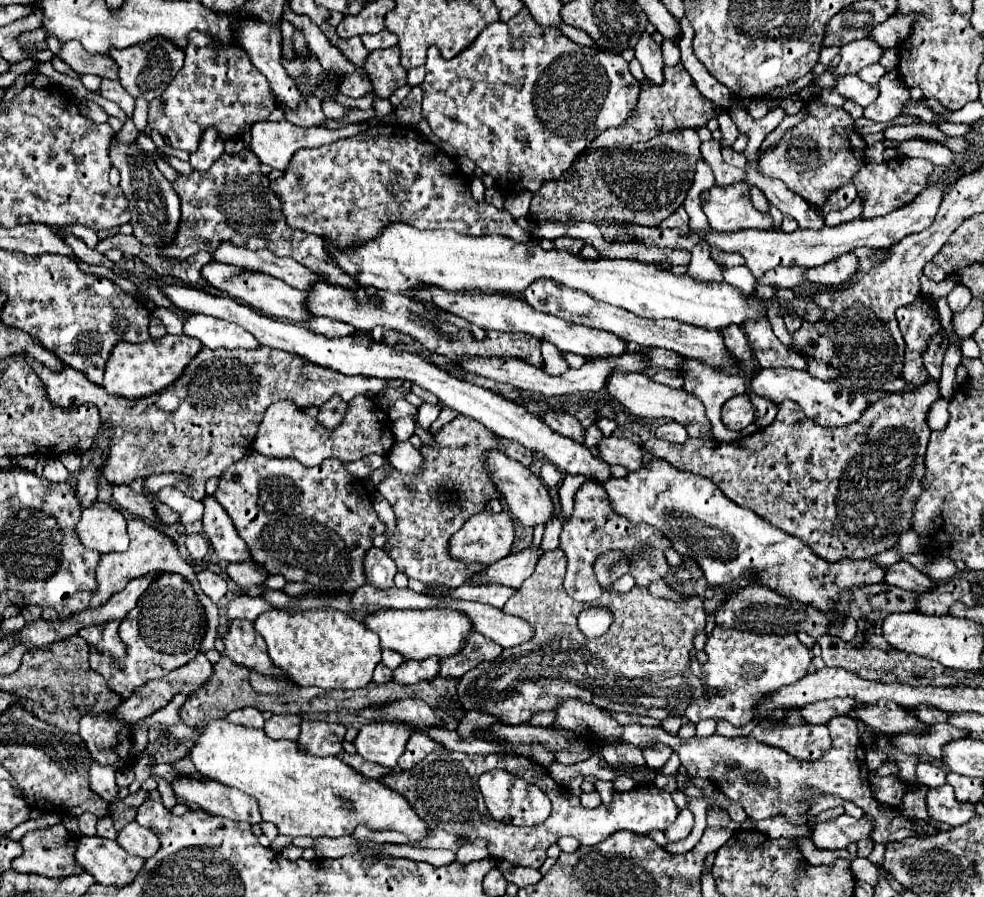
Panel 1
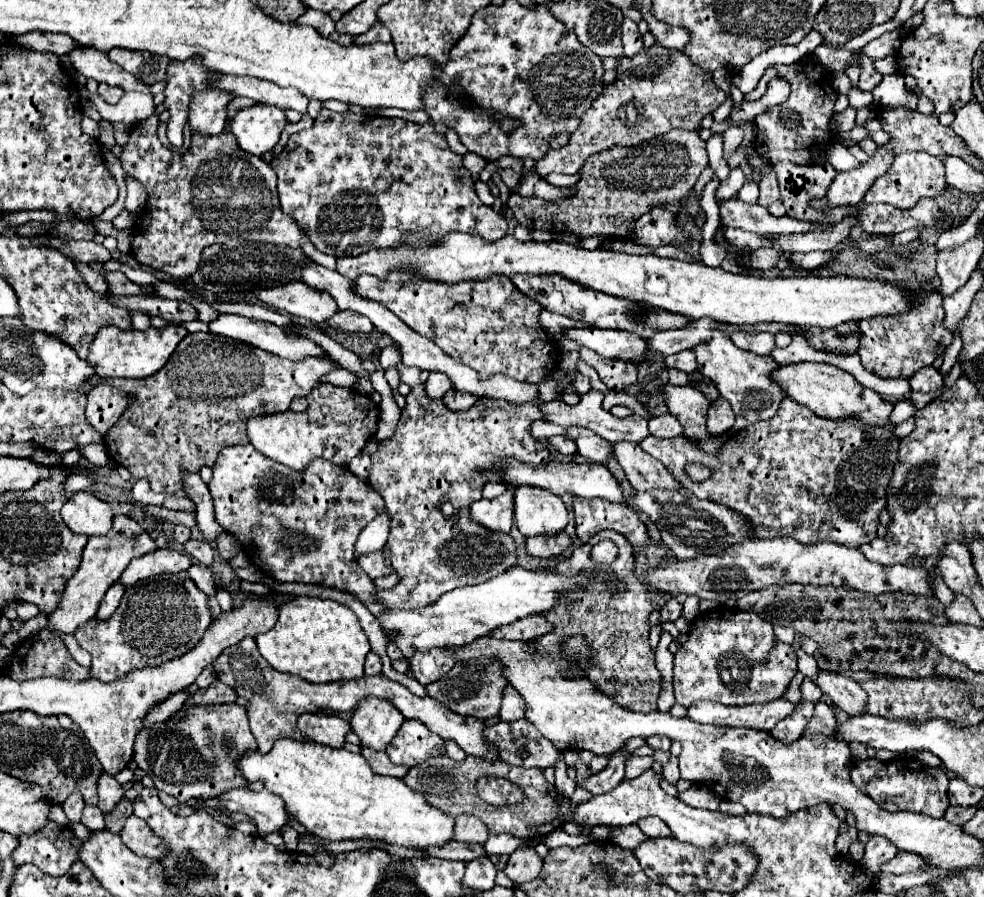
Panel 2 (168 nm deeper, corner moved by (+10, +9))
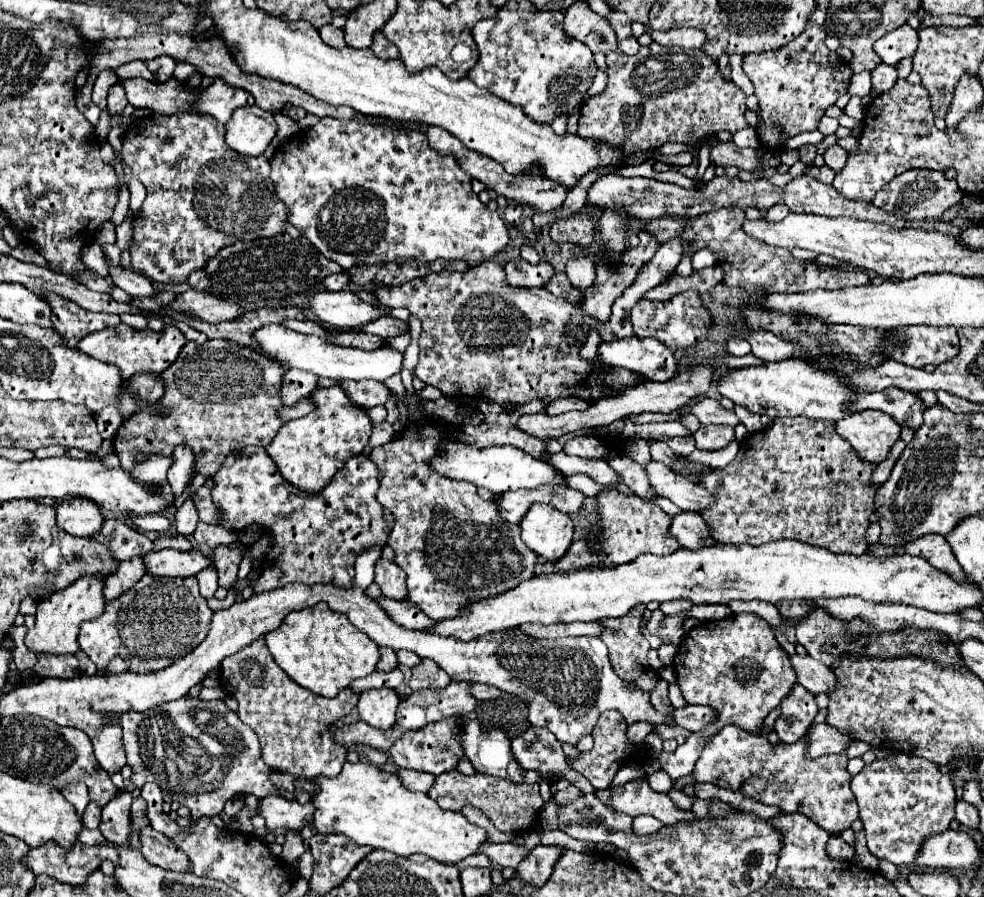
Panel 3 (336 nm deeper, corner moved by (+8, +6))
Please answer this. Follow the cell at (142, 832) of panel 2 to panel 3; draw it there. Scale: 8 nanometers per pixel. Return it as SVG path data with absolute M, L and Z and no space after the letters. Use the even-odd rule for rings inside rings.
M144 827L140 831L140 853L146 861L170 869L170 871L190 871L188 857L162 833L152 827Z

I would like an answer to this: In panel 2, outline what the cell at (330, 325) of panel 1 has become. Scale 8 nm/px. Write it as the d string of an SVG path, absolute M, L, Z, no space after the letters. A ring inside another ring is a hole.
M348 310L338 312L326 324L336 328L336 330L342 330L342 332L362 332L362 334L368 334L368 332L374 330L374 324L366 316L360 316L356 312L348 312Z

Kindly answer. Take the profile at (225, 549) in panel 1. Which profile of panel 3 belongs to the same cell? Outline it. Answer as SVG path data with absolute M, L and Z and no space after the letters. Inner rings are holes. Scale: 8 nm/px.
M176 447L172 455L172 467L168 471L168 483L172 485L172 491L176 497L184 493L192 479L192 465L194 465L194 455L188 447Z

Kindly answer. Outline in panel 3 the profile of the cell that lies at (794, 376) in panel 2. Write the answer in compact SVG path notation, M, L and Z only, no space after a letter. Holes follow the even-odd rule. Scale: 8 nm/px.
M874 409L846 413L834 423L834 429L850 441L862 459L872 463L880 463L888 455L890 445L900 437L900 425L890 415Z

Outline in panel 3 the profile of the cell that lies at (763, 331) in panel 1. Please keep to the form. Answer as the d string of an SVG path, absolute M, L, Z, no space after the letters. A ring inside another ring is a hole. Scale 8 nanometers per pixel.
M730 339L728 341L728 353L730 355L748 355L750 343L746 343L744 339Z

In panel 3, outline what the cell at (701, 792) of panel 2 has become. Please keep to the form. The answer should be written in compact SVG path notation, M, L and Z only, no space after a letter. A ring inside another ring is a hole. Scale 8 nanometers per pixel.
M672 789L668 795L670 795L670 799L676 803L676 807L692 809L692 805L694 805L694 797L692 797L692 795L686 795L684 791L674 791L674 789Z

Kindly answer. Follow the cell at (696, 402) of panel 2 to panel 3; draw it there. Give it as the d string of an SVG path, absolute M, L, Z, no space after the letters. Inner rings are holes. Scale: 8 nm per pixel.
M700 399L698 403L694 403L690 407L690 413L698 417L698 421L704 425L730 425L734 427L738 423L738 417L734 415L734 411L726 411L720 407L720 403L716 399Z

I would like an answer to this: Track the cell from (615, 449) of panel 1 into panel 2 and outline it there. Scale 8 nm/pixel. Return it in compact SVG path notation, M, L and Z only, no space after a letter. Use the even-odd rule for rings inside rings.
M618 442L614 444L614 458L624 468L634 490L676 490L682 484L660 464L660 460L652 458L634 442Z

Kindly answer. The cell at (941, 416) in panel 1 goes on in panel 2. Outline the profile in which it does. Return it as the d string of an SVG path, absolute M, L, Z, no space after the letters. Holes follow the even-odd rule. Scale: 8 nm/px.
M900 400L900 402L894 406L894 410L892 410L890 422L892 422L892 424L900 424L900 422L912 418L916 412L918 412L918 410L912 406L910 400Z

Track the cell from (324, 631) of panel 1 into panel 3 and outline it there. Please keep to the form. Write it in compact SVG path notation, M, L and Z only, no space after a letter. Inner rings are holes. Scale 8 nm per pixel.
M326 603L292 611L286 615L278 631L270 631L264 639L274 661L284 669L284 673L298 685L322 697L334 697L352 681L370 675L380 659L378 645L366 633L358 631L346 615L330 611Z

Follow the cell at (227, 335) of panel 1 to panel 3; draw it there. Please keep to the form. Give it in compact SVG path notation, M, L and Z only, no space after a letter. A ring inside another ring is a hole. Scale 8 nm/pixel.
M270 323L270 325L264 325L264 327L256 329L250 337L260 345L260 349L266 355L278 359L284 367L310 371L310 373L314 373L318 377L356 379L356 381L360 381L360 379L386 381L388 377L402 371L402 357L404 355L390 349L390 347L386 347L386 345L380 347L380 349L374 349L374 351L362 351L362 349L356 349L356 347L328 345L320 337L302 335L302 333L296 333L292 329L286 329L284 325L276 325L276 323Z

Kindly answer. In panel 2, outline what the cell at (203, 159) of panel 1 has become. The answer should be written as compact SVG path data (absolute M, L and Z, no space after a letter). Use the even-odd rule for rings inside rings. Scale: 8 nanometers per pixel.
M220 90L196 92L196 96L192 96L190 116L188 116L190 130L210 136L224 132L228 120L226 108L232 100L234 94L230 92L220 92Z

